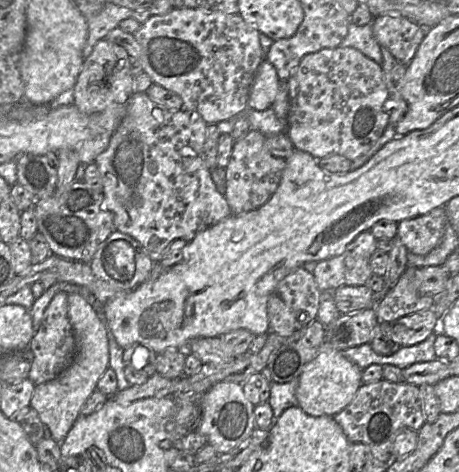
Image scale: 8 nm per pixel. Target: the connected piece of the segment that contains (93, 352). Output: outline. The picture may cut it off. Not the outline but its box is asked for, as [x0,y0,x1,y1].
[30,293,109,443]

